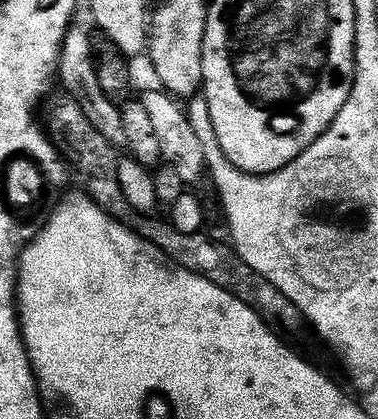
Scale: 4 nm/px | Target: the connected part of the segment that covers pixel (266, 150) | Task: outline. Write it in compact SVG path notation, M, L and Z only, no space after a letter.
M208 114L214 136L230 164L248 174L269 174L298 156L334 120L332 114Z

